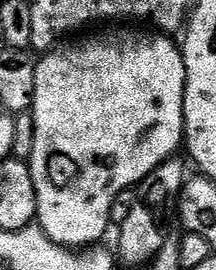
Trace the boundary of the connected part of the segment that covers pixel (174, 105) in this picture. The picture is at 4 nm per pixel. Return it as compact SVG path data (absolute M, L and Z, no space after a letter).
M135 29L139 31L115 31L112 35L91 35L88 39L79 39L76 43L71 43L72 41L64 42L62 45L55 47L53 50L46 52L36 62L35 65L35 92L33 93L33 105L31 106L30 114L35 117L35 136L33 137L33 153L29 160L31 165L31 172L33 173L33 185L37 189L37 209L39 210L37 216L38 226L42 227L43 232L48 235L48 237L55 243L60 243L62 247L70 247L72 249L87 249L92 245L98 244L99 239L103 234L106 233L107 227L112 226L111 221L111 210L113 209L113 201L117 197L117 193L122 191L130 191L134 188L141 180L147 176L150 171L157 169L157 165L161 165L166 159L172 158L176 154L175 151L180 150L181 144L183 143L183 98L185 97L185 77L187 76L187 70L185 69L185 61L183 60L183 53L178 42L175 43L174 38L168 37L163 33L148 33L143 29Z

